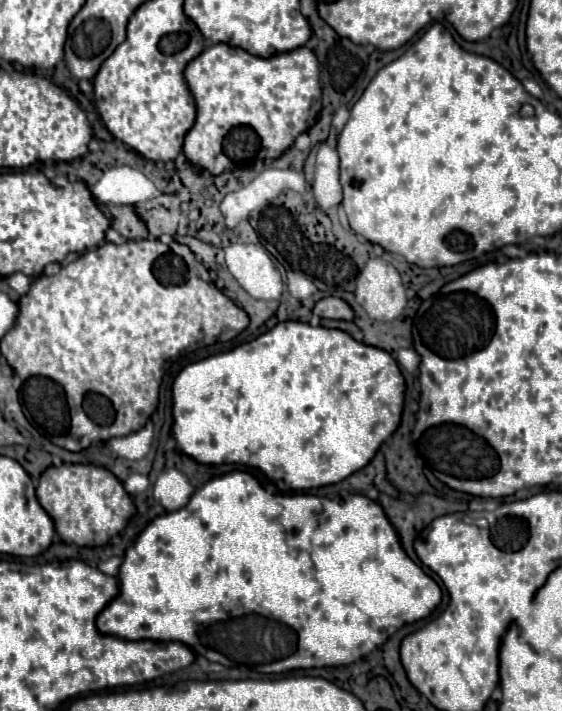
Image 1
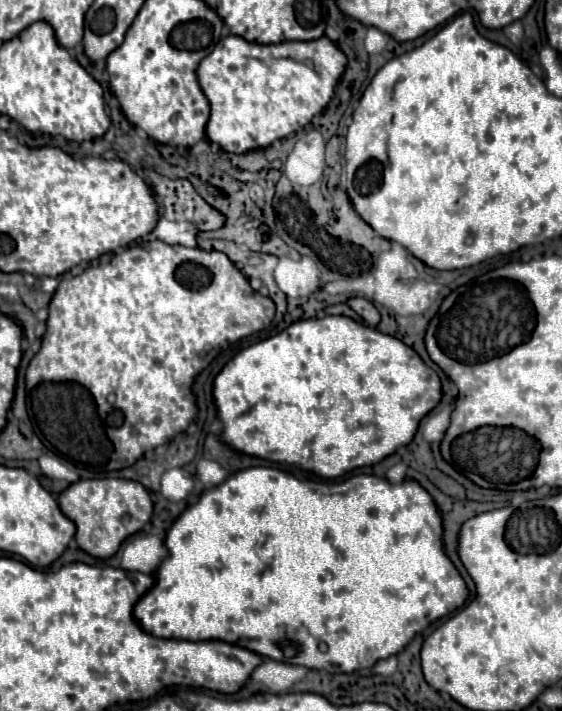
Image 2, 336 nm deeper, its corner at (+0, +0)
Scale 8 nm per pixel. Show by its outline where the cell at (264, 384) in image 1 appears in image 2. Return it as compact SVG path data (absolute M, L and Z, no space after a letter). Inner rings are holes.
M326 316L326 318L310 318L310 320L298 320L292 326L288 326L284 332L262 340L258 344L252 344L250 348L238 352L224 368L222 372L216 376L214 380L214 400L216 400L216 408L218 408L218 416L224 424L224 432L222 432L222 440L226 444L230 444L232 448L246 452L250 456L258 456L258 458L266 458L272 462L286 462L286 464L300 464L302 468L320 474L324 478L338 478L344 476L346 472L350 472L352 468L362 468L362 466L372 466L378 464L380 460L384 460L386 456L394 454L400 446L406 446L412 442L420 420L438 406L438 402L442 400L442 382L438 378L438 374L426 366L422 362L422 358L404 342L400 342L394 336L388 336L380 330L372 330L360 322L354 322L348 316Z

